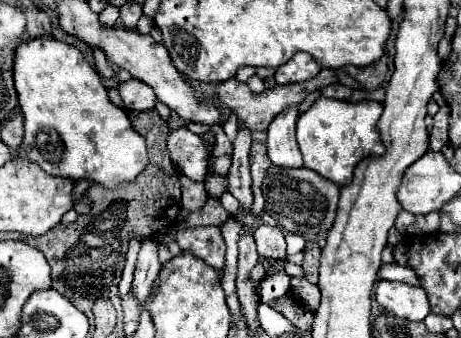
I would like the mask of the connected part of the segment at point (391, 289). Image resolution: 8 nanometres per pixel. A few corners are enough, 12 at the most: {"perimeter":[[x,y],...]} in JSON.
{"perimeter":[[395,281],[377,283],[385,311],[409,321],[431,313],[427,293]]}

